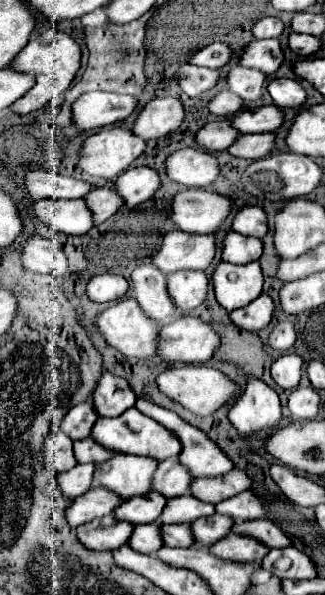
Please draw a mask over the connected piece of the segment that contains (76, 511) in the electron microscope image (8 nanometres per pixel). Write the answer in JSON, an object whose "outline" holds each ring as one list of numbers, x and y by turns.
{"outline":[[93,487,89,489,85,495,77,497,71,507,67,509,67,521,77,527,83,525,87,521,111,515,113,509,117,509,117,505,123,503,123,497,111,493,109,489,103,487]]}

